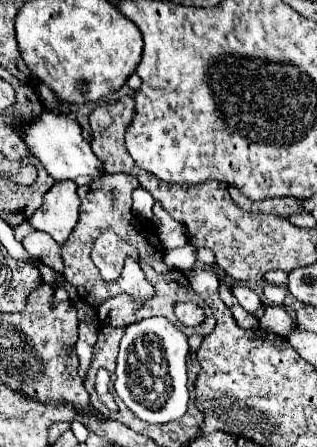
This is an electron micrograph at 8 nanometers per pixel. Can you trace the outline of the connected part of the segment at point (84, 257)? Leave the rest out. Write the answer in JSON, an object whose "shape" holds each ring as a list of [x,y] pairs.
{"shape":[[[118,173],[118,175],[108,175],[106,183],[108,183],[108,187],[116,187],[116,203],[108,203],[108,195],[104,195],[104,183],[90,183],[90,185],[78,187],[78,197],[82,201],[82,205],[80,205],[80,221],[74,227],[68,243],[62,245],[62,259],[64,259],[64,271],[62,273],[64,273],[66,281],[76,287],[78,297],[82,301],[86,301],[88,305],[92,305],[92,307],[98,307],[104,299],[114,297],[116,293],[122,293],[122,291],[128,291],[128,289],[130,291],[138,291],[136,287],[120,287],[118,281],[104,281],[100,277],[96,265],[90,261],[92,243],[102,231],[110,229],[110,231],[118,233],[120,237],[128,239],[128,243],[132,247],[136,247],[136,251],[140,255],[140,261],[146,262],[157,273],[164,274],[170,270],[167,265],[160,263],[162,261],[162,246],[158,241],[158,237],[156,237],[154,225],[134,217],[134,213],[132,213],[132,189],[138,187],[138,179],[134,175]]]}

